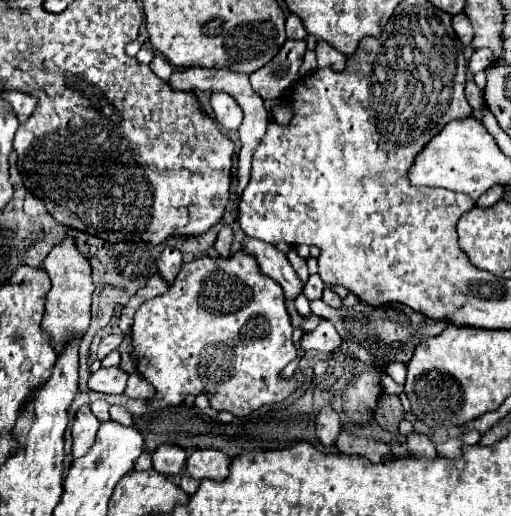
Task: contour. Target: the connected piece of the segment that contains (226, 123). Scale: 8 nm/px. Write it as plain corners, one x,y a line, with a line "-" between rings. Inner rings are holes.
213,91
211,93
211,107
215,111
215,119
221,127
225,129
237,129
243,121
243,111
239,107
239,103
223,93
223,91

